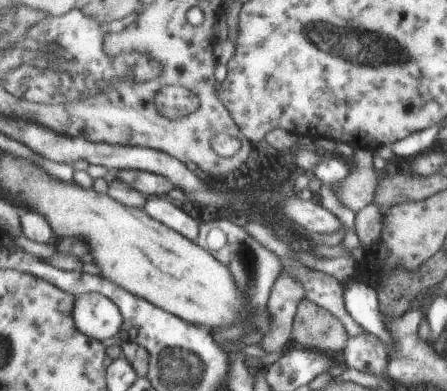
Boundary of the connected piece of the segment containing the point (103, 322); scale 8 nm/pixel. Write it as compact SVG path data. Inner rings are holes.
M98 293L80 295L74 307L75 327L88 338L103 342L121 328L121 316L110 299Z

